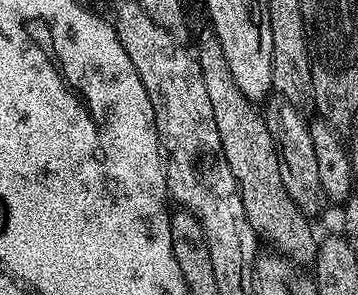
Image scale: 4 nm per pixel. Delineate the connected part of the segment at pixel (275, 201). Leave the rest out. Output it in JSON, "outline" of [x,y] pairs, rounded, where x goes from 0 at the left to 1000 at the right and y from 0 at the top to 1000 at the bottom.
{"outline":[[[570,88],[550,122],[545,186],[559,247],[567,251],[567,292],[578,332],[601,383],[601,420],[612,444],[612,475],[623,492],[626,536],[656,603],[670,671],[679,678],[682,725],[707,776],[723,790],[732,817],[754,814],[760,837],[785,864],[844,902],[863,902],[885,878],[888,803],[874,803],[866,736],[846,722],[791,627],[791,597],[779,580],[779,542],[740,397],[709,342],[690,332],[656,281],[637,234],[634,197],[612,153],[592,92]]]}

